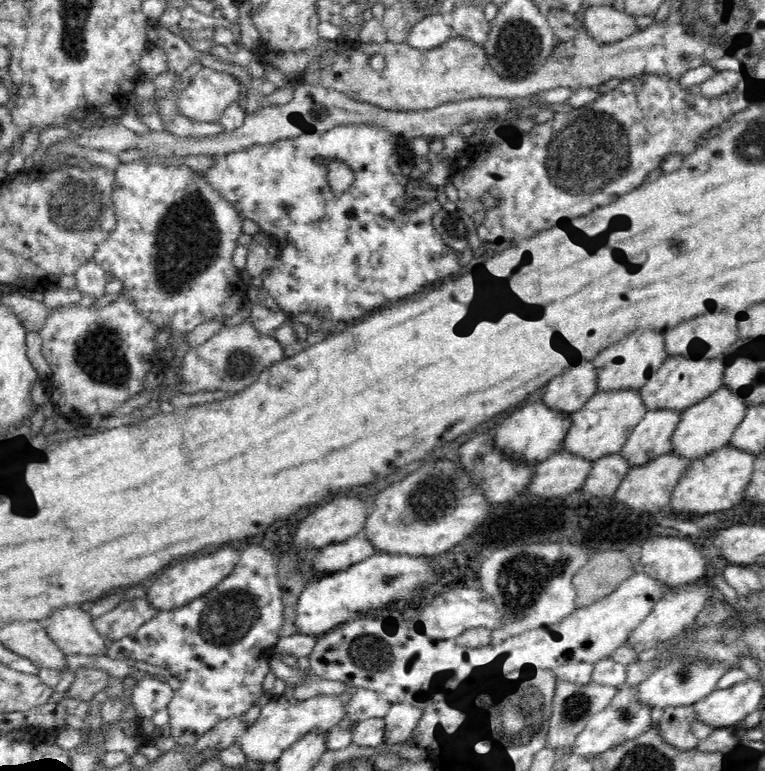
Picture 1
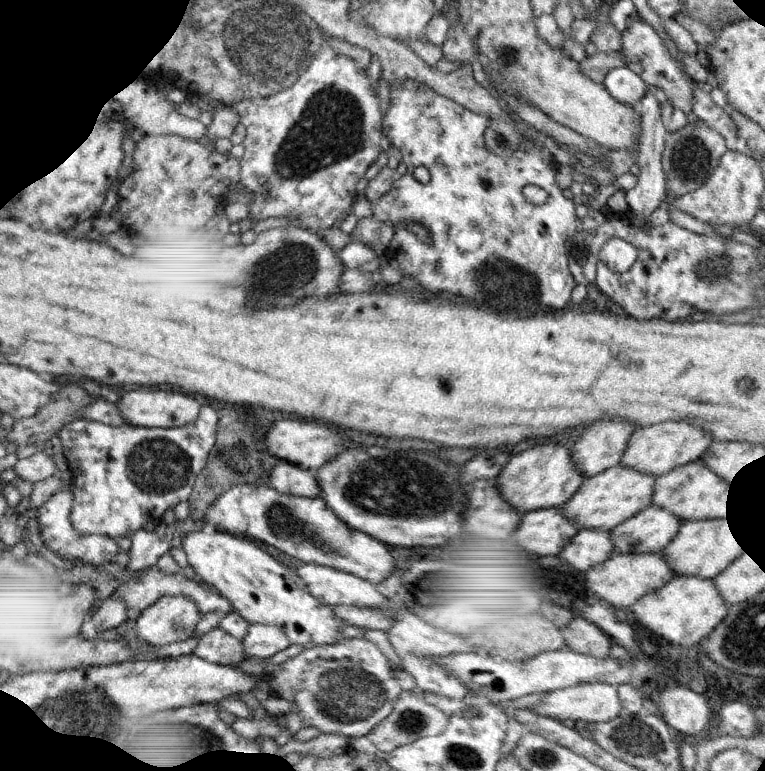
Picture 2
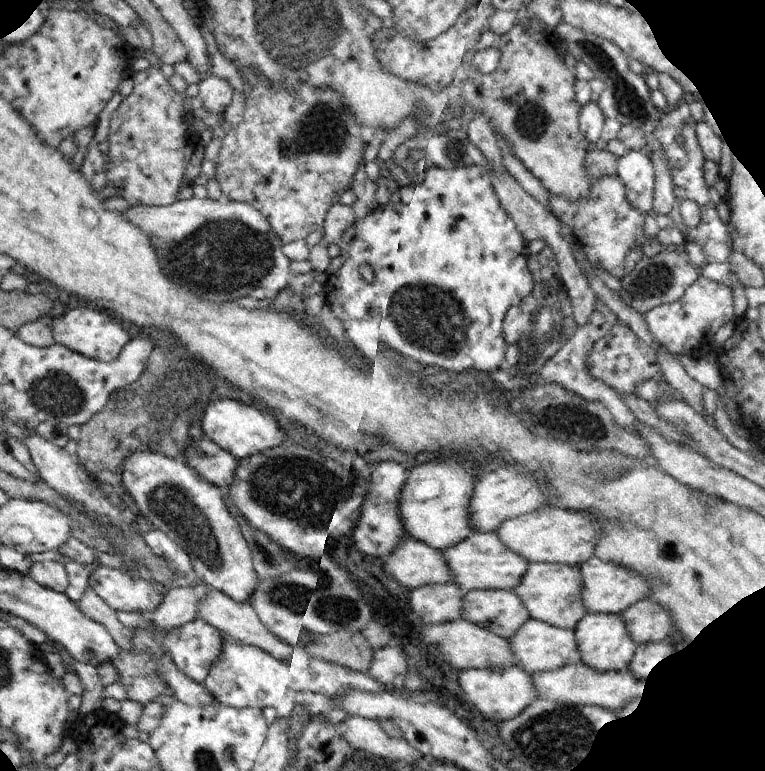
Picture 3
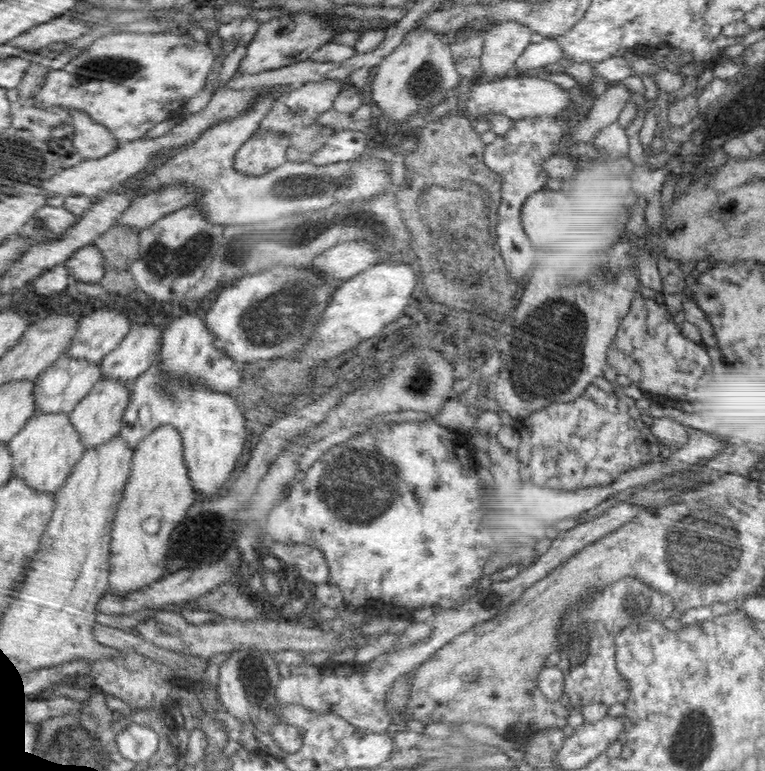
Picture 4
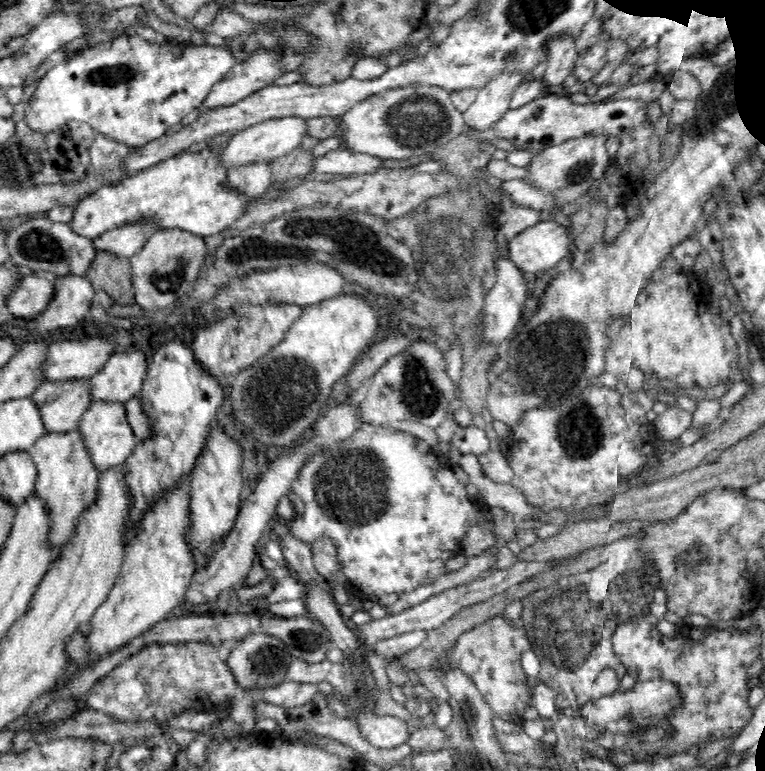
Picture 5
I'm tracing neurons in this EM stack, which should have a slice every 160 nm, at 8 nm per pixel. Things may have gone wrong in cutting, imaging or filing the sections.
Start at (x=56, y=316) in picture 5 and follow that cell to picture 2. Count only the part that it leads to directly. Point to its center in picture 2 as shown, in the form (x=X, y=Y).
(x=584, y=636)

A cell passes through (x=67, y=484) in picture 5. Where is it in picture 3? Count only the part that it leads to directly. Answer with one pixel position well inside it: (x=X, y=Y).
(x=551, y=591)

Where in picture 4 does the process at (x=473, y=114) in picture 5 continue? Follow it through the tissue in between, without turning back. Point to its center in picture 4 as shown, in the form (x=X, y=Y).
(x=508, y=40)

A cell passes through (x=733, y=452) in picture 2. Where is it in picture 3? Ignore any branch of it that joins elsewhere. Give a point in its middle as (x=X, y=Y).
(x=606, y=586)

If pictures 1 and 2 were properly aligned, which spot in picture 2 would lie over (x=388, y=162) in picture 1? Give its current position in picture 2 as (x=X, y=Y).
(x=540, y=163)

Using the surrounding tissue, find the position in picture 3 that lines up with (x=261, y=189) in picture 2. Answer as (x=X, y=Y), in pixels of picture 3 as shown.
(x=246, y=160)

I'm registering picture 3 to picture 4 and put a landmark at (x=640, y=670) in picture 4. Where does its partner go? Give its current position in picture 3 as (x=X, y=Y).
(x=429, y=6)

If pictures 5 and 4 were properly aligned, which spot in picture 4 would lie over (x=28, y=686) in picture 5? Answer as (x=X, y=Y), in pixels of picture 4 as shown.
(x=38, y=658)

